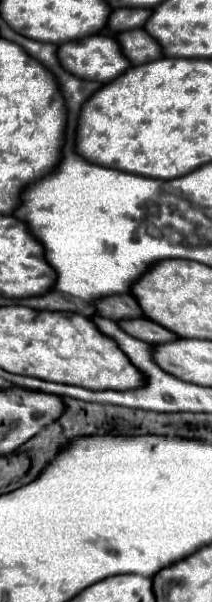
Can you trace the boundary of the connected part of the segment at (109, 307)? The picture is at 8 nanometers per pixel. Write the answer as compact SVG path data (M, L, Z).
M112 295L112 299L100 299L98 315L110 321L124 321L124 319L140 319L144 317L138 301L134 295Z

